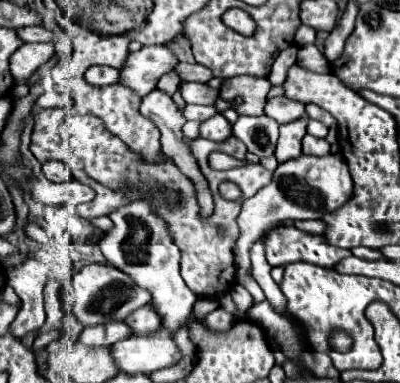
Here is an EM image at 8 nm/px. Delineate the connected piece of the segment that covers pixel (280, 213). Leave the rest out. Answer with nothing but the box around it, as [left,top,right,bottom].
[235,156,353,278]

